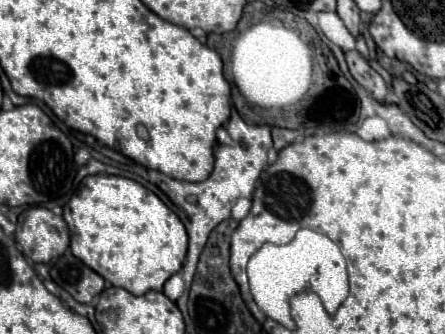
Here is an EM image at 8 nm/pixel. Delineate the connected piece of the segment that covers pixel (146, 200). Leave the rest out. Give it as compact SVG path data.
M95 174L83 178L81 186L63 207L63 218L69 228L70 250L91 270L117 288L125 288L135 296L149 290L161 290L169 276L179 272L187 254L187 232L175 212L171 212L153 192L135 180L123 176Z

